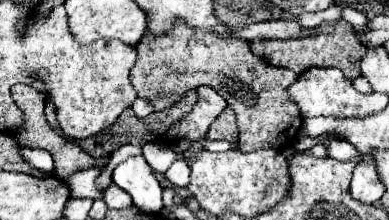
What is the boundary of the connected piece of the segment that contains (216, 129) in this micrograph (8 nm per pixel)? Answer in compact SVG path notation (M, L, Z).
M227 106L217 120L211 124L211 130L207 134L207 138L211 140L227 140L229 142L237 142L237 124L235 124L235 114L233 110Z

